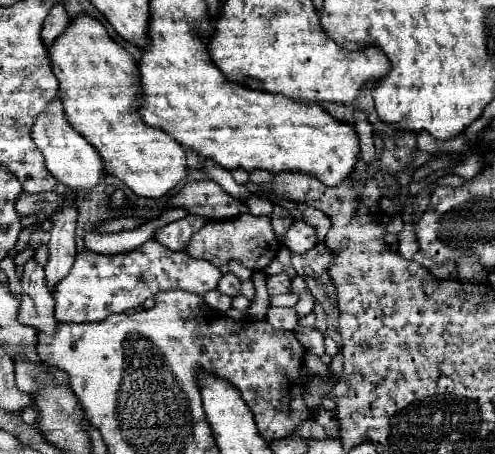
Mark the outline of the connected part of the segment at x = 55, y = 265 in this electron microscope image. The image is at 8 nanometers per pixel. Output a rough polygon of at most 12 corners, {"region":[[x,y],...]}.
{"region":[[76,211],[52,219],[46,281],[50,289],[74,263]]}

